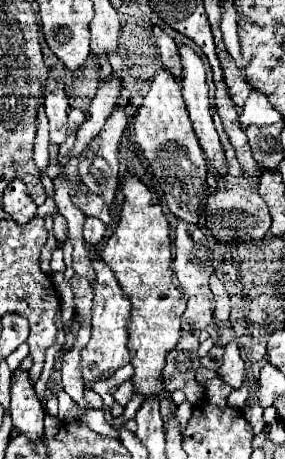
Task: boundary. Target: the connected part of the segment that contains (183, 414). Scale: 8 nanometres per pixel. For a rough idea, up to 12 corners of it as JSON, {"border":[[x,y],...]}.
{"border":[[188,401],[178,405],[176,419],[180,423],[182,439],[192,407]]}

